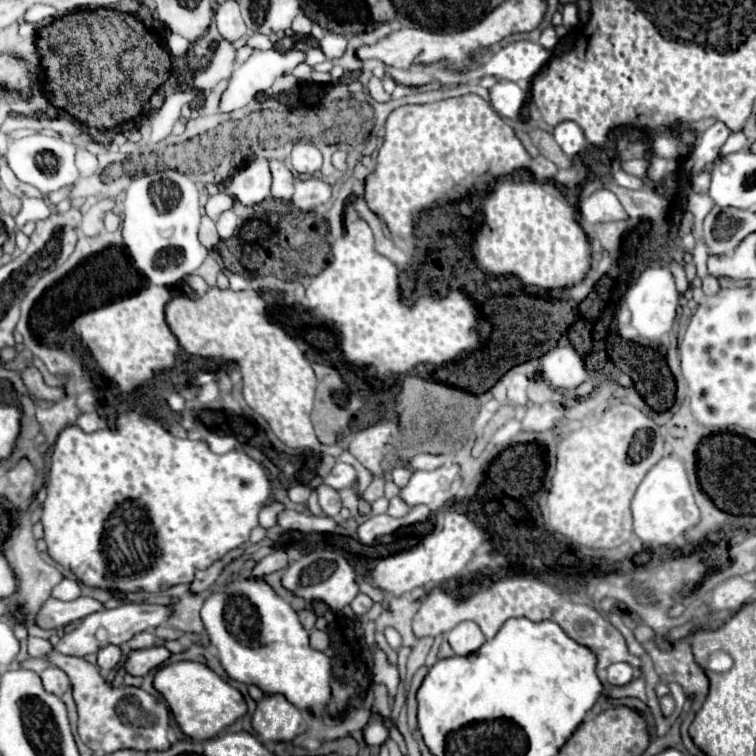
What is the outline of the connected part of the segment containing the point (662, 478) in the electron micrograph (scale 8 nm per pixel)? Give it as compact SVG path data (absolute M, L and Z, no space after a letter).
M661 458L639 484L633 500L633 528L641 540L651 540L661 546L669 544L681 532L687 532L699 522L699 510L693 500L693 492L687 480L685 464L679 458Z

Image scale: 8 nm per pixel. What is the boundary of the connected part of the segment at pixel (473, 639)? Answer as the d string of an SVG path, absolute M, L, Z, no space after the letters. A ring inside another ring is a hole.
M461 622L447 634L447 640L449 640L455 654L465 656L465 654L479 650L481 644L485 642L485 636L483 636L483 632L479 630L477 624Z

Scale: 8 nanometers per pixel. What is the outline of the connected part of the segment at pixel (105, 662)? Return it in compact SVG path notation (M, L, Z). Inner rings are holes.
M105 646L97 652L97 666L105 672L111 672L117 668L121 656L123 656L123 652L119 646Z

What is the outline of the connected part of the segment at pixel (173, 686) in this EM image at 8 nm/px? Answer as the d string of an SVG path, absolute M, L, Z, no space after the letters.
M175 662L163 666L155 674L155 688L167 700L177 724L191 740L209 740L221 730L231 726L237 718L245 716L247 704L241 692L221 680L211 668L199 662Z

